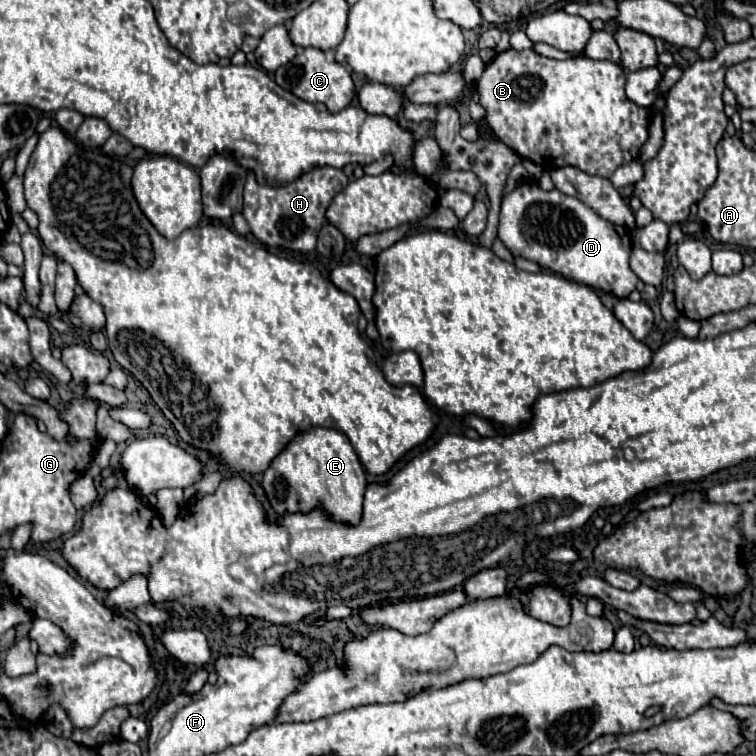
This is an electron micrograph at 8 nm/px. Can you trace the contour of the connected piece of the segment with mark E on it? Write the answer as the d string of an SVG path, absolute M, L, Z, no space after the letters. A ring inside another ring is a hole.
M321 426L297 432L263 474L265 494L277 514L307 512L321 506L333 520L347 524L361 520L365 486L365 472L349 438L341 430Z

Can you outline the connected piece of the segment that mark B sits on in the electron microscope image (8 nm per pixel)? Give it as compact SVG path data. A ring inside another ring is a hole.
M509 48L485 66L481 80L477 80L477 92L481 94L481 106L487 110L485 120L491 130L521 158L527 158L545 170L575 166L587 174L611 178L619 166L625 166L639 156L655 112L653 106L641 108L625 96L625 78L627 76L617 62L591 60L587 56L549 60L531 50Z

